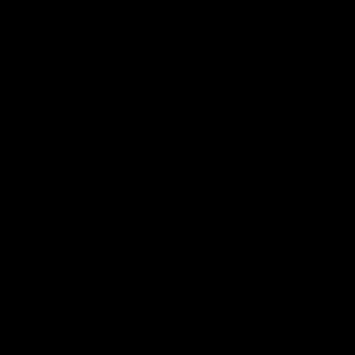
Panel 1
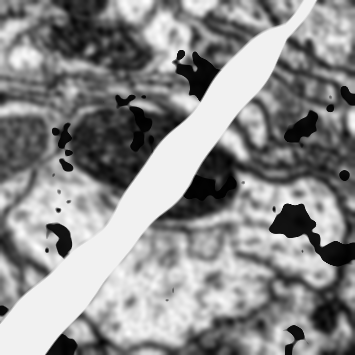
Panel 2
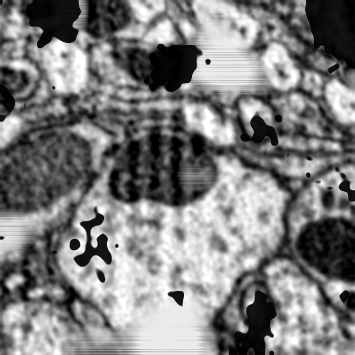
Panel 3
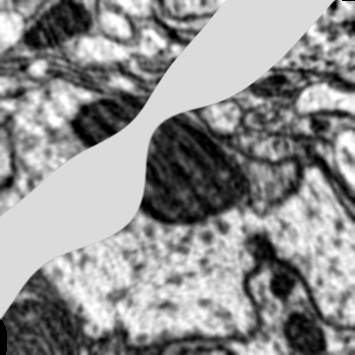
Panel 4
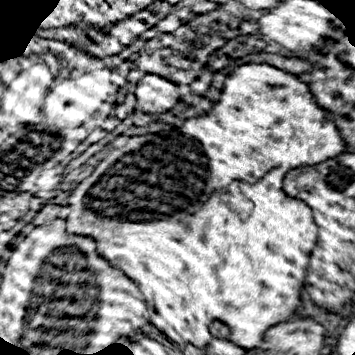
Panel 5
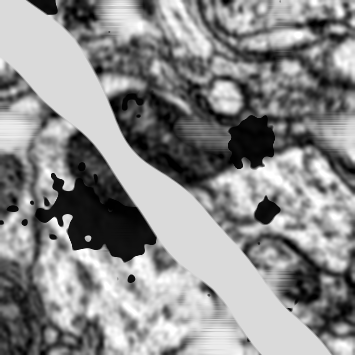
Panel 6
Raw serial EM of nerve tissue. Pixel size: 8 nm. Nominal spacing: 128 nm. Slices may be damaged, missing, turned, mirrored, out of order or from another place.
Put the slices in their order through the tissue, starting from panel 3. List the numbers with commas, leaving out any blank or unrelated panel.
3, 2, 5, 6, 4

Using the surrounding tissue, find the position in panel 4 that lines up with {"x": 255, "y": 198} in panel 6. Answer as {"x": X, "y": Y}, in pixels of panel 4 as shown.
{"x": 266, "y": 233}

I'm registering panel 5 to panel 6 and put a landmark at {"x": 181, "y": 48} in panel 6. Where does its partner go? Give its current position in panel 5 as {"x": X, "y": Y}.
{"x": 85, "y": 123}

